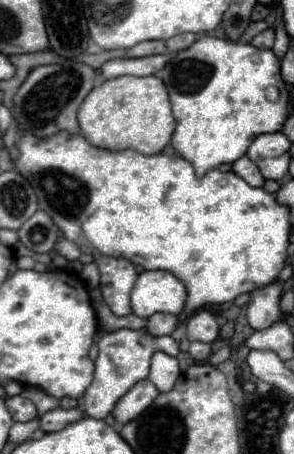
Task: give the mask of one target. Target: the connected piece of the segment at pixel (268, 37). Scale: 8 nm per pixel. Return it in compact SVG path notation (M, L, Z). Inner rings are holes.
M272 28L264 30L264 32L258 34L256 38L252 38L250 44L256 46L256 48L272 48L272 46L274 46L274 30L272 30Z

